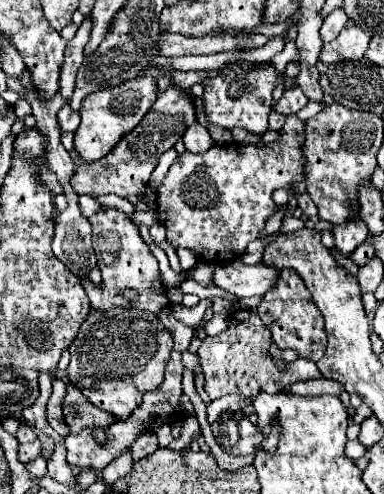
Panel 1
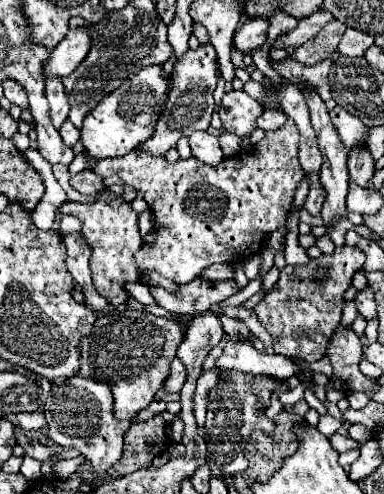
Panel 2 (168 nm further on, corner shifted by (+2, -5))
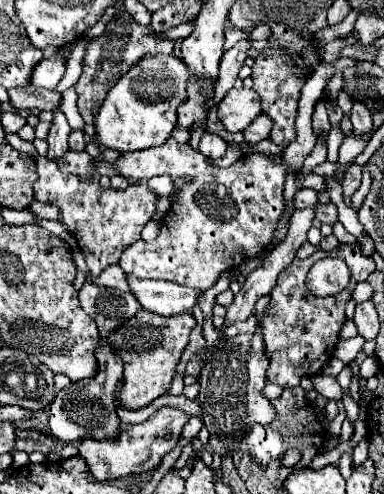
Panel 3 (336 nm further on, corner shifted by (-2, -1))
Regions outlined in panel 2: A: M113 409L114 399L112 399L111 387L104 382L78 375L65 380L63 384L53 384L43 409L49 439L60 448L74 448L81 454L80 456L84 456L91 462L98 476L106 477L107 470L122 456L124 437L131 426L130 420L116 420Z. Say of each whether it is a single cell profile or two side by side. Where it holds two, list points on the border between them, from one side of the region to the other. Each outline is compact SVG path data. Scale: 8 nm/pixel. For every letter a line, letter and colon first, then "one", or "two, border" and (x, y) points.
A: one

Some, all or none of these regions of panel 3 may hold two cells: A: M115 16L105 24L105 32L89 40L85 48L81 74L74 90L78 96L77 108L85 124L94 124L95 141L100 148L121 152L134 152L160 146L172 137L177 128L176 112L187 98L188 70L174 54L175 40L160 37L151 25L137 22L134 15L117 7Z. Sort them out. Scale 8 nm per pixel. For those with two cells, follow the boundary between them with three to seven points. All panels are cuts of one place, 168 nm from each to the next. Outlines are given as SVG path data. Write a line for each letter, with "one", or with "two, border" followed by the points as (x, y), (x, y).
A: two, border (173, 54), (158, 53), (145, 55), (108, 90), (94, 115), (94, 123)

